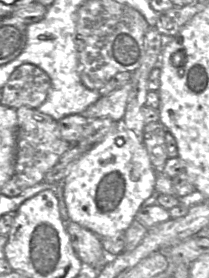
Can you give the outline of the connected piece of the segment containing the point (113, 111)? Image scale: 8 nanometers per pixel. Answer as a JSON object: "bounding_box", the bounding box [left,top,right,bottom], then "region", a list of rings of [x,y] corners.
{"bounding_box":[81,81,131,123],"region":[[[131,81],[107,96],[100,97],[81,113],[86,119],[110,118],[121,123],[126,111],[128,97],[131,92]]]}

